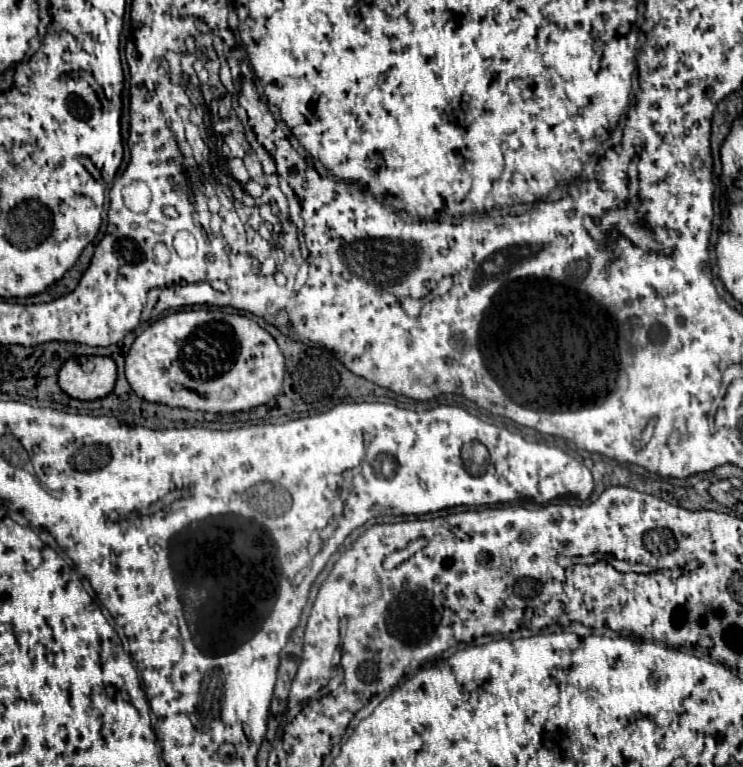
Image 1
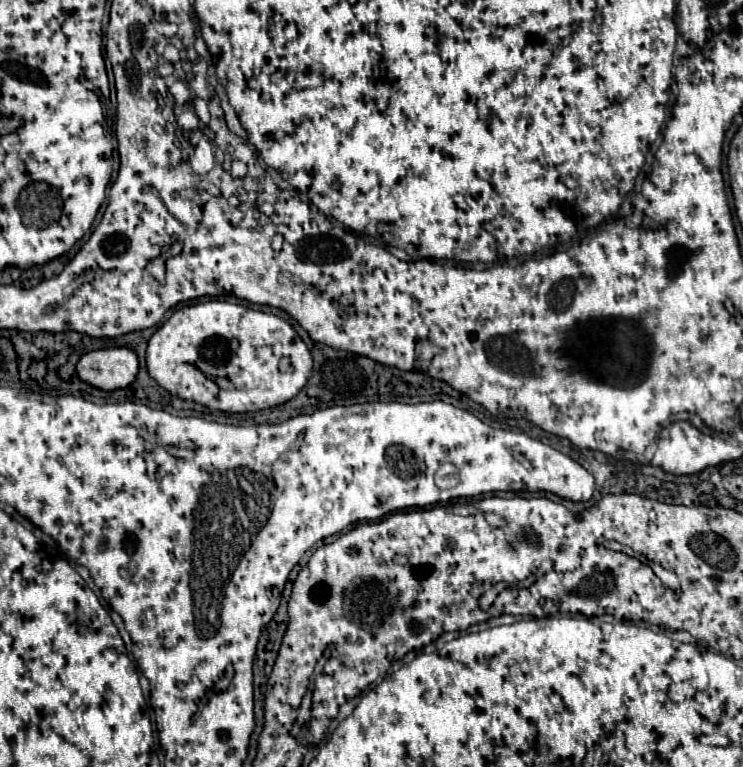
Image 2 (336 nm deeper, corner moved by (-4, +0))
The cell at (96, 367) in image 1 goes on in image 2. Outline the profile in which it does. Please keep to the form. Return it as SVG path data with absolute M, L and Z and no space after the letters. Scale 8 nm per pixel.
M128 347L96 349L82 355L76 371L82 381L104 391L114 391L128 387L136 379L138 357Z

